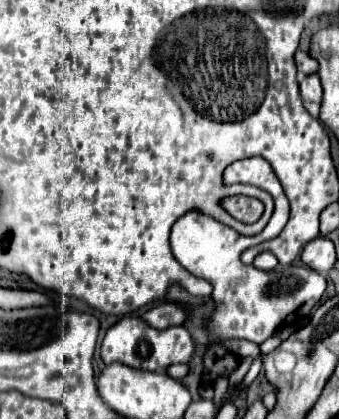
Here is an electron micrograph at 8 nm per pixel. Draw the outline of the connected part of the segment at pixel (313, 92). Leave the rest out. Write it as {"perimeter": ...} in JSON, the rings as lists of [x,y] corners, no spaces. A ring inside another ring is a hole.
{"perimeter":[[[309,74],[305,78],[301,78],[299,82],[299,92],[305,100],[311,100],[311,102],[321,102],[321,96],[323,96],[323,88],[321,88],[321,82],[319,82],[319,76],[317,74]]]}

